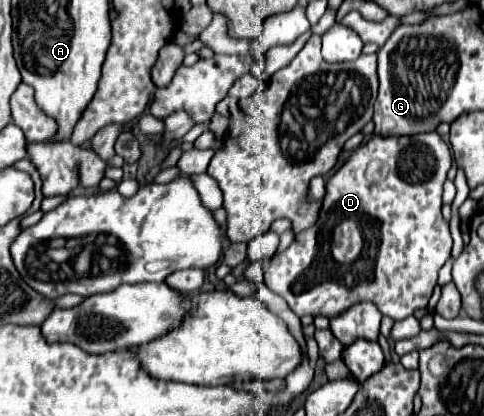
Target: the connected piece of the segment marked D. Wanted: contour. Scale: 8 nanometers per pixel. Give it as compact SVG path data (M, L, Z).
M438 132L416 134L416 136L374 136L370 142L356 148L352 152L350 160L328 180L326 196L324 196L324 208L320 212L320 220L316 222L316 226L312 226L308 232L296 234L292 246L288 250L284 250L282 254L274 256L270 262L262 262L266 288L272 290L274 294L282 296L296 316L304 316L304 314L318 316L318 314L322 314L322 316L330 318L330 316L336 316L336 314L344 312L350 304L360 302L360 300L376 302L380 312L384 316L390 316L392 320L404 320L404 318L412 316L412 312L416 308L422 308L422 306L428 304L428 298L432 296L432 290L434 290L436 280L438 280L438 272L444 266L444 262L448 260L450 250L452 250L452 236L450 236L448 224L442 218L442 186L446 182L446 172L450 170L450 166L452 166L452 154L450 154L446 142L440 138Z

